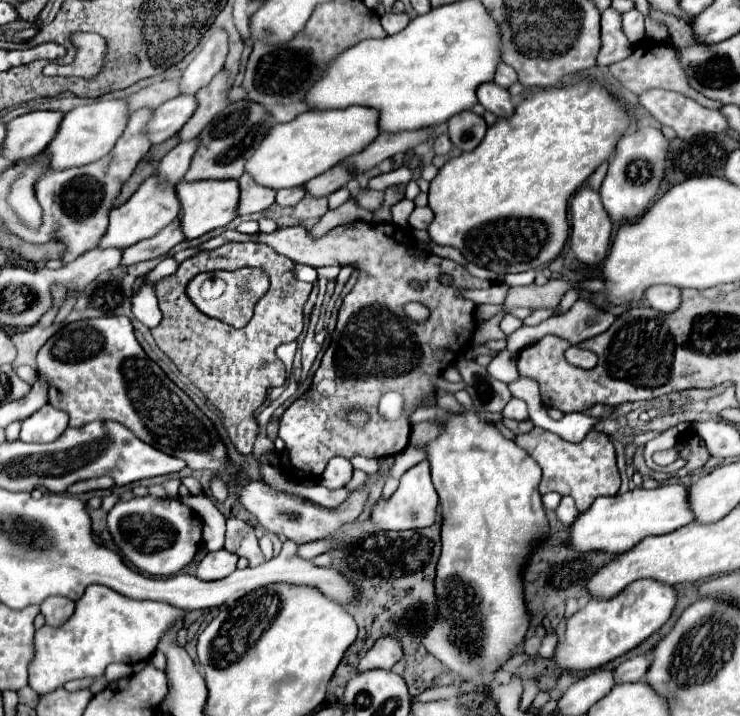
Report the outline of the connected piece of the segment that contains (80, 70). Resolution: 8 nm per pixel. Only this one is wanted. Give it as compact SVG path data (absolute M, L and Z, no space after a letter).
M77 32L73 36L73 44L77 48L75 60L67 66L59 66L59 64L47 66L45 68L47 76L87 78L87 76L95 76L95 72L99 72L99 68L103 66L103 52L107 48L107 44L103 44L103 38L99 38L95 34Z

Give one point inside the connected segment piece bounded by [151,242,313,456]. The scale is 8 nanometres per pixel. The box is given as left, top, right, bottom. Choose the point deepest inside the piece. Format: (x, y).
(234, 368)

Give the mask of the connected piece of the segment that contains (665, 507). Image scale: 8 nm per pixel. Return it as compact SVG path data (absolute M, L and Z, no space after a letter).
M665 482L653 490L635 488L623 496L603 496L593 506L579 514L569 528L569 544L579 550L603 550L603 552L627 552L647 536L669 534L681 526L693 522L695 514L689 504L689 486L681 482Z

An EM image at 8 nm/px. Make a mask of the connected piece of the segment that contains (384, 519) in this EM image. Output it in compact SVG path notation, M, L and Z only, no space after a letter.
M423 460L411 470L407 470L401 476L401 484L397 492L389 500L379 500L379 504L373 508L371 522L381 526L383 530L409 530L409 528L427 528L435 522L439 498L431 482L431 472L429 472L429 462Z

